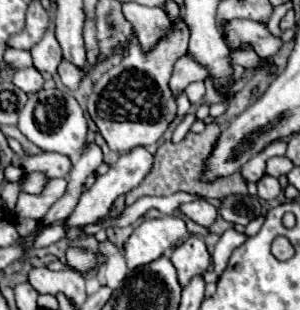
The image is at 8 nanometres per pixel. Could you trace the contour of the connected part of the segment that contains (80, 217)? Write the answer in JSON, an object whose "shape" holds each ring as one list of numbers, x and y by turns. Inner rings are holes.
{"shape":[[139,146,139,148,135,148,135,150,127,152,127,154,121,154,119,160,109,168,109,172,103,174,103,176,99,176,99,178,95,180,95,184,91,186,89,192,83,192,83,196,81,196,81,200,79,200,79,204,77,204,77,208,75,208,75,212,67,218,67,224,69,224,67,236,75,240,75,238,81,236,81,228,79,228,79,226,83,226,83,224,93,224,93,222,97,222,99,218,107,216,111,204,113,204,119,196,123,196,123,194,131,192,133,188,137,188,137,186,143,182,143,178,151,172,151,166,153,166,153,154,147,152,147,148,141,148,141,146]]}

